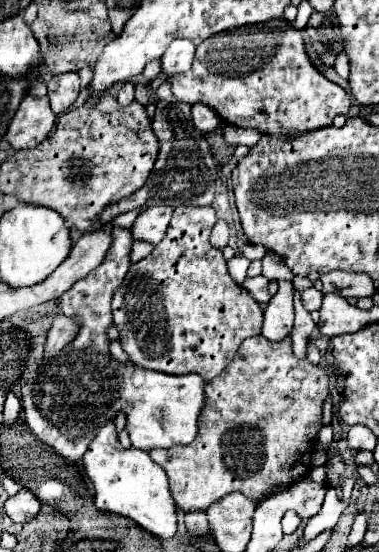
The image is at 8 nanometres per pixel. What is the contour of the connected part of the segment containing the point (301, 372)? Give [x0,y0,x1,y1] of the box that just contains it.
[150,337,330,511]

